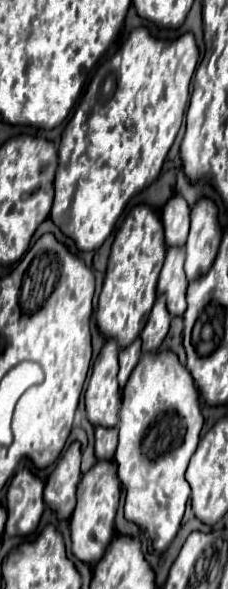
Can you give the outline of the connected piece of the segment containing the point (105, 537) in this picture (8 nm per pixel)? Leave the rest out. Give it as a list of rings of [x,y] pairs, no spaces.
[[[99,460],[89,472],[83,474],[77,486],[77,506],[71,514],[71,542],[73,542],[73,554],[89,566],[99,562],[107,544],[115,536],[113,520],[119,496],[121,496],[121,482],[117,478],[117,464],[111,460]]]

